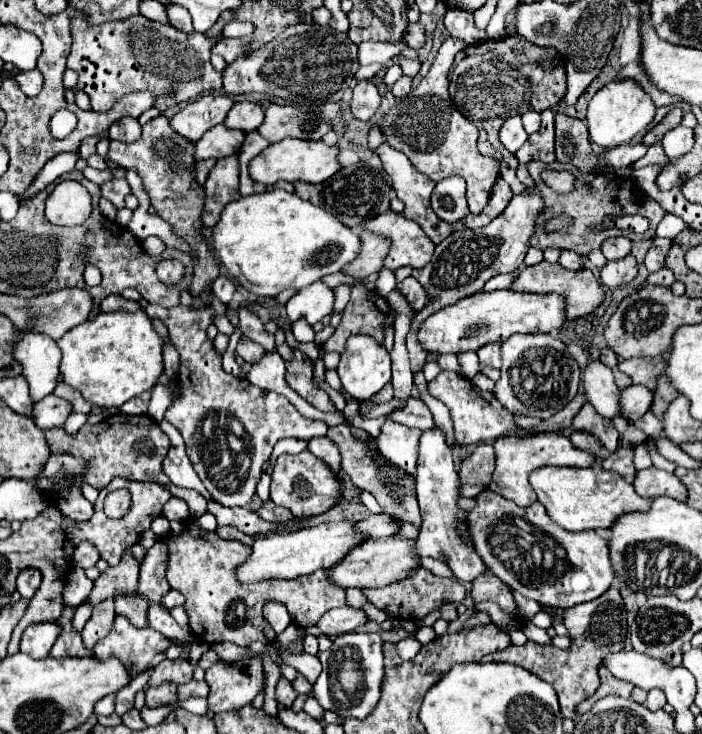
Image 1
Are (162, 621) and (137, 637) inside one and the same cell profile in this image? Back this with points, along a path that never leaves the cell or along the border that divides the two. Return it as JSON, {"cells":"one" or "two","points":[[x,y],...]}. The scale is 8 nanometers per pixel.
{"cells":"two","points":[[149,625],[154,630],[161,632],[162,634],[164,634],[164,636],[167,636],[168,638],[177,639],[177,641],[182,641],[188,644]]}

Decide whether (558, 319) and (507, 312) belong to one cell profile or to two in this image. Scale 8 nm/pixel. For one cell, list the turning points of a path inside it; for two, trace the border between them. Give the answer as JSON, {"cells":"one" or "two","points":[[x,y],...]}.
{"cells":"one","points":[[520,308]]}

